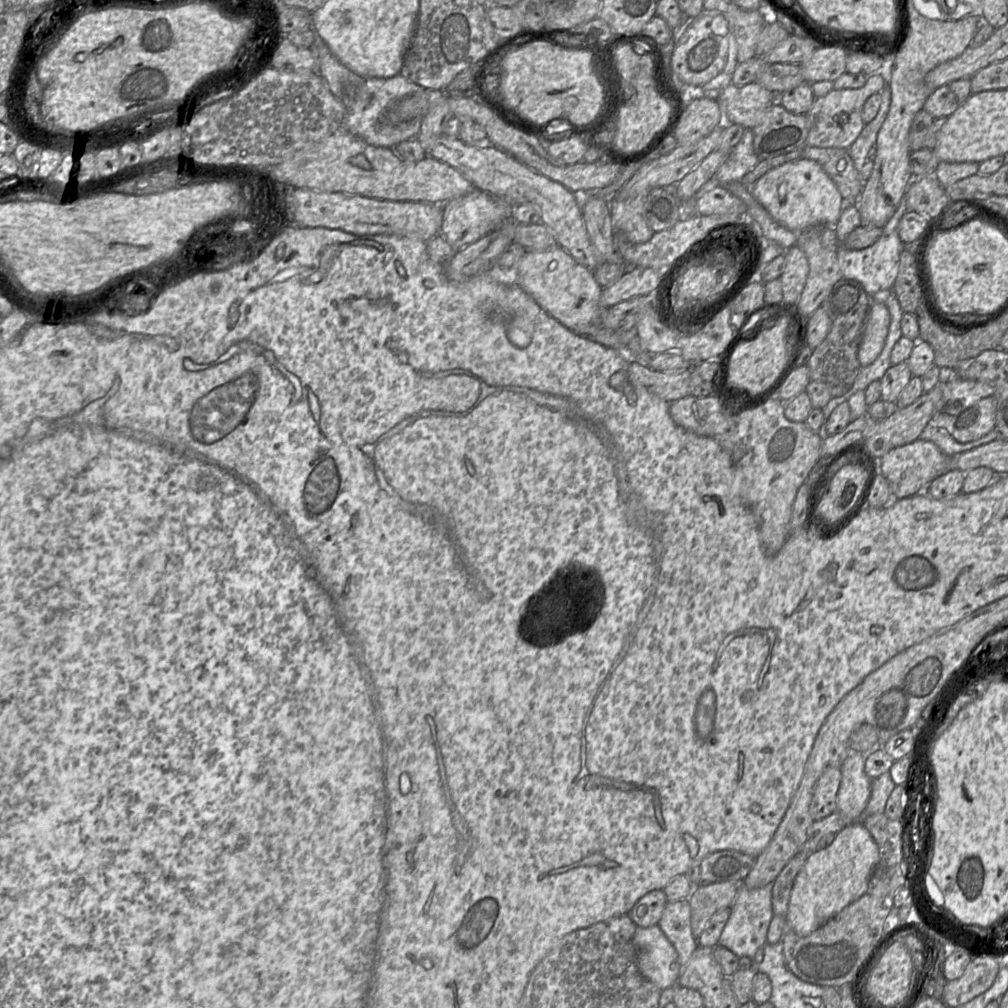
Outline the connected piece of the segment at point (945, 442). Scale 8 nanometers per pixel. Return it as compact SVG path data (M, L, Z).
M931 420L920 435L920 439L933 442L946 456L972 450L999 437L999 434L993 430L977 440L961 443L955 440L946 429L938 427Z

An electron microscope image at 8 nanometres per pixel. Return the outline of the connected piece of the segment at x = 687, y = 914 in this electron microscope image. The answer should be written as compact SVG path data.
M688 899L667 901L657 924L674 946L681 967L689 961L698 947L697 939L691 931L691 908Z

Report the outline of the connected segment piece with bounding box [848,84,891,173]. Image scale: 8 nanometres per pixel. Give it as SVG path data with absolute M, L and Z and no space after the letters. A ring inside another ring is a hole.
M885 84L880 94L882 102L876 117L871 122L865 124L860 135L848 149L848 153L858 173L866 161L869 150L876 144L878 132L887 117L891 103L889 84Z

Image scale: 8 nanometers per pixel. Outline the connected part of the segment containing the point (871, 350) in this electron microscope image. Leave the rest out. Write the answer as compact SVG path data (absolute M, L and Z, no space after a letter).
M872 302L858 349L858 360L862 368L873 363L880 355L889 326L888 308L882 303Z

